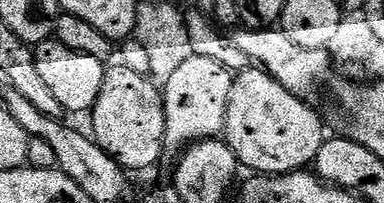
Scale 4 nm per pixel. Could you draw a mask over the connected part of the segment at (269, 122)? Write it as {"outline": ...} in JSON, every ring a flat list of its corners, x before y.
{"outline":[[250,69,236,72,231,85,231,97,227,105,227,121,223,132,224,142,235,153,242,168,250,167,250,172,262,175,288,175,290,171,308,168,316,160,319,149,325,143,327,132,321,119,312,111,304,99,295,97,279,85,263,69]]}

